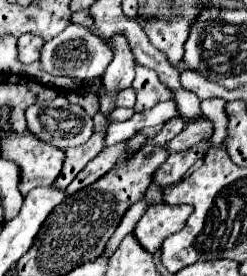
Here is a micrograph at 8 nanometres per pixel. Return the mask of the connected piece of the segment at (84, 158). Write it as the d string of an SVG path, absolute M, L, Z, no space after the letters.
M107 119L107 123L105 123L105 127L101 127L99 131L95 131L93 137L91 137L85 145L65 149L65 163L63 163L63 169L61 169L59 177L57 177L57 181L53 183L55 189L65 189L65 187L75 179L75 175L77 175L97 153L101 153L101 151L105 149L105 129L107 129L107 125L111 125L109 119Z

